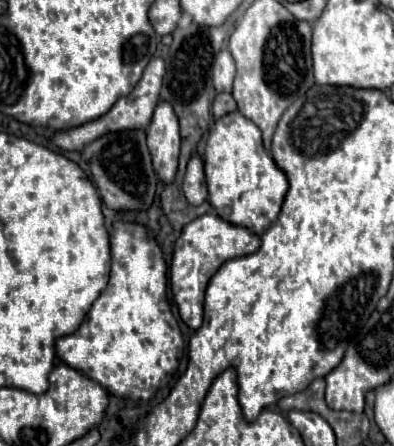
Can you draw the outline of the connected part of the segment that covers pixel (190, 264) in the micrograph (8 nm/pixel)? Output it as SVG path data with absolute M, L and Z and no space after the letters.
M207 213L191 221L181 237L175 241L173 249L173 261L171 261L171 293L179 307L181 319L187 323L187 327L197 329L203 323L203 301L205 301L205 289L209 279L215 275L215 271L229 259L241 257L247 253L255 253L259 249L261 239L259 235L251 233L247 227L233 225L223 221L215 213Z

